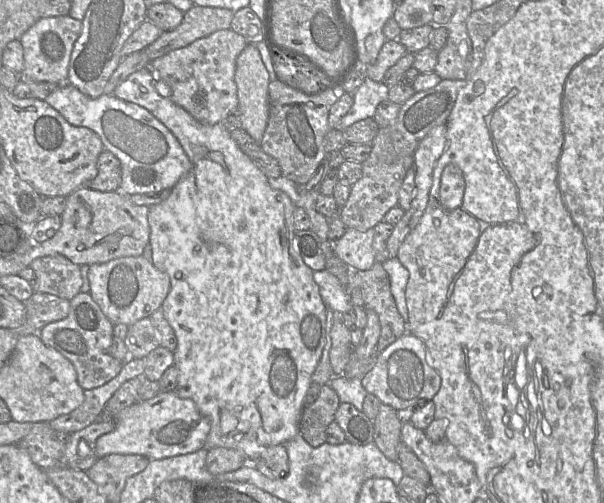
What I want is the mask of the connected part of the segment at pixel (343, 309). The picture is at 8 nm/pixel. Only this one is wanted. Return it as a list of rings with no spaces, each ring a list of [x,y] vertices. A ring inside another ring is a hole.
[[[324,269],[313,271],[313,279],[327,308],[339,316],[351,310],[353,304],[350,295],[335,275]]]

